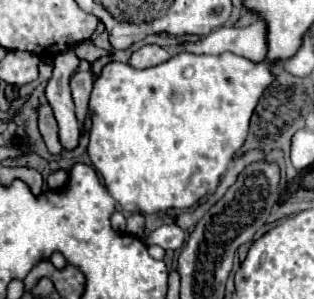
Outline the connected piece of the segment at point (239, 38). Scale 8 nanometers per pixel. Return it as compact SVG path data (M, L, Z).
M257 21L249 27L219 27L211 31L207 37L199 41L183 41L177 45L179 51L207 55L207 53L225 53L231 51L235 55L247 57L251 61L261 61L267 53L265 49L265 23Z

